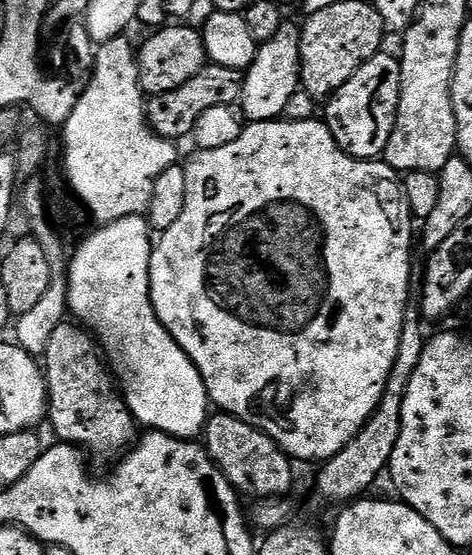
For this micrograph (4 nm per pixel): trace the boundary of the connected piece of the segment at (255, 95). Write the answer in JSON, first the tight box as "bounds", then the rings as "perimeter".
{"bounds":[238,22,300,121],"perimeter":[[[286,22],[270,42],[257,47],[254,62],[244,72],[244,89],[238,104],[244,107],[249,121],[275,120],[287,113],[284,111],[300,87],[300,28]]]}

